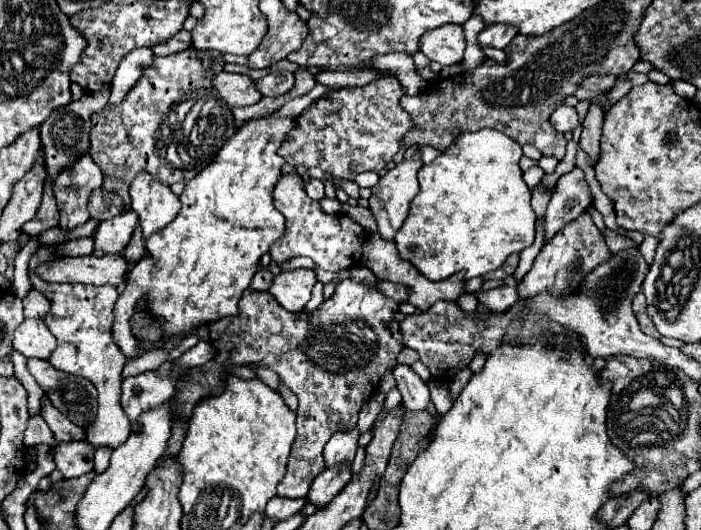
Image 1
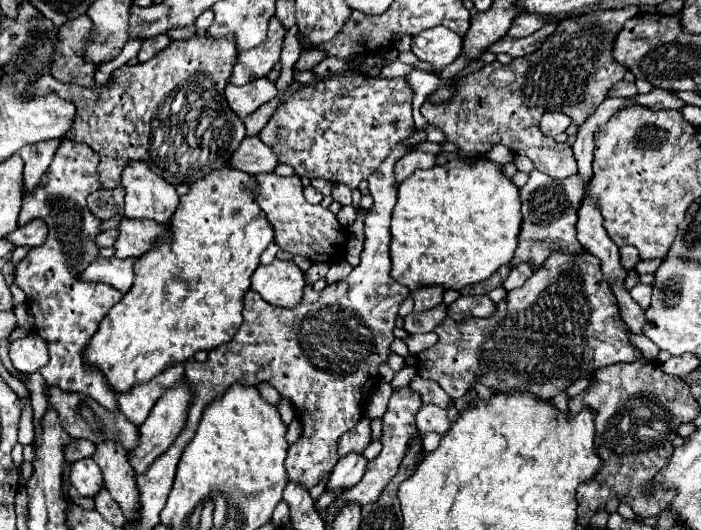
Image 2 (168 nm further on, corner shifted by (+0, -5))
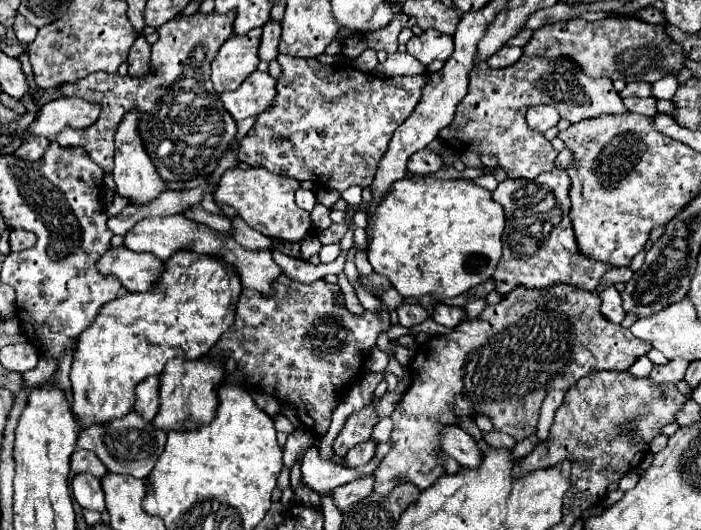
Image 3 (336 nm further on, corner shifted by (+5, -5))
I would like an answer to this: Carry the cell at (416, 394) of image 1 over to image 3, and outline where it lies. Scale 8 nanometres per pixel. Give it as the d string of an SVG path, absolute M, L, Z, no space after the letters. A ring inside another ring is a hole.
M447 424L447 428L439 428L439 442L443 450L453 456L461 466L479 466L481 450L477 448L475 440L465 430L461 430L461 426Z

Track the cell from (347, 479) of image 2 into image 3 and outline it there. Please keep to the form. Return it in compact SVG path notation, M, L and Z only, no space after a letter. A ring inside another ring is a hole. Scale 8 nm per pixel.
M369 440L355 446L351 452L347 452L347 456L343 458L343 466L359 468L359 466L365 466L373 456L375 456L375 442Z

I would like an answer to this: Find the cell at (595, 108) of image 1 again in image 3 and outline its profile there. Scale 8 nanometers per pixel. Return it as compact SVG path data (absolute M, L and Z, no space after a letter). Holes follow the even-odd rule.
M609 284L601 290L599 296L603 300L603 304L601 304L603 316L607 316L607 320L611 320L615 324L621 324L625 318L625 310L623 310L623 300L621 300L619 290L613 284Z

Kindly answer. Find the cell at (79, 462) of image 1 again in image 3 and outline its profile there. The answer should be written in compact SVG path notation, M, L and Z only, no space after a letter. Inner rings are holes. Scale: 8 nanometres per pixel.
M89 472L77 474L71 480L71 490L73 490L73 498L79 502L79 506L89 508L89 510L97 510L97 512L101 512L105 508L101 482L95 476L91 476Z

